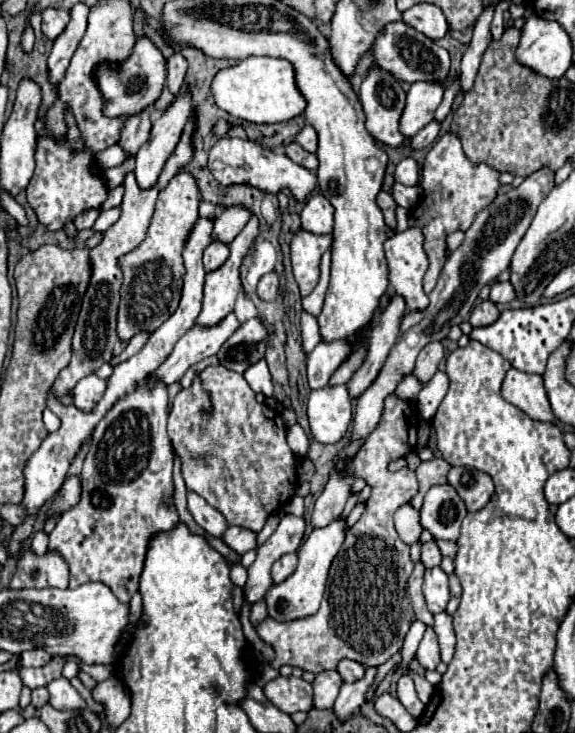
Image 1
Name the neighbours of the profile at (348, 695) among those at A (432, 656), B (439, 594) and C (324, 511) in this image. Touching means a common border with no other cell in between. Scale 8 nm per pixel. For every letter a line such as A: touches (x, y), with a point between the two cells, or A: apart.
A: apart
B: apart
C: apart

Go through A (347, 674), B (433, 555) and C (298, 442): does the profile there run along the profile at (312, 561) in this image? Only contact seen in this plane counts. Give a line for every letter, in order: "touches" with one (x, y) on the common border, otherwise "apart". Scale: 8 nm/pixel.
A: apart
B: apart
C: apart

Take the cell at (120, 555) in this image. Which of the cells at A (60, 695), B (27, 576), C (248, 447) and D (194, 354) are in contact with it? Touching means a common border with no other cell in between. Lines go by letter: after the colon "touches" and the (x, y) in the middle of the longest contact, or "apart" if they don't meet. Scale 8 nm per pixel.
A: apart
B: touches (65, 563)
C: touches (168, 434)
D: touches (160, 380)

